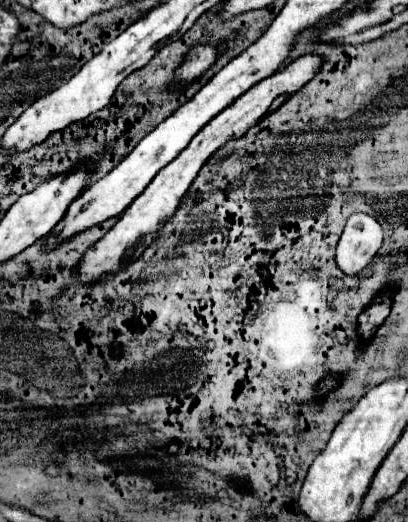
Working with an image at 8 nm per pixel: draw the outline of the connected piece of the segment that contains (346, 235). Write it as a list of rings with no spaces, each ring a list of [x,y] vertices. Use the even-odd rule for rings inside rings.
[[[353,214],[347,220],[337,244],[335,262],[347,276],[355,276],[367,268],[367,264],[379,252],[381,244],[383,228],[377,224],[377,220],[367,214]]]

